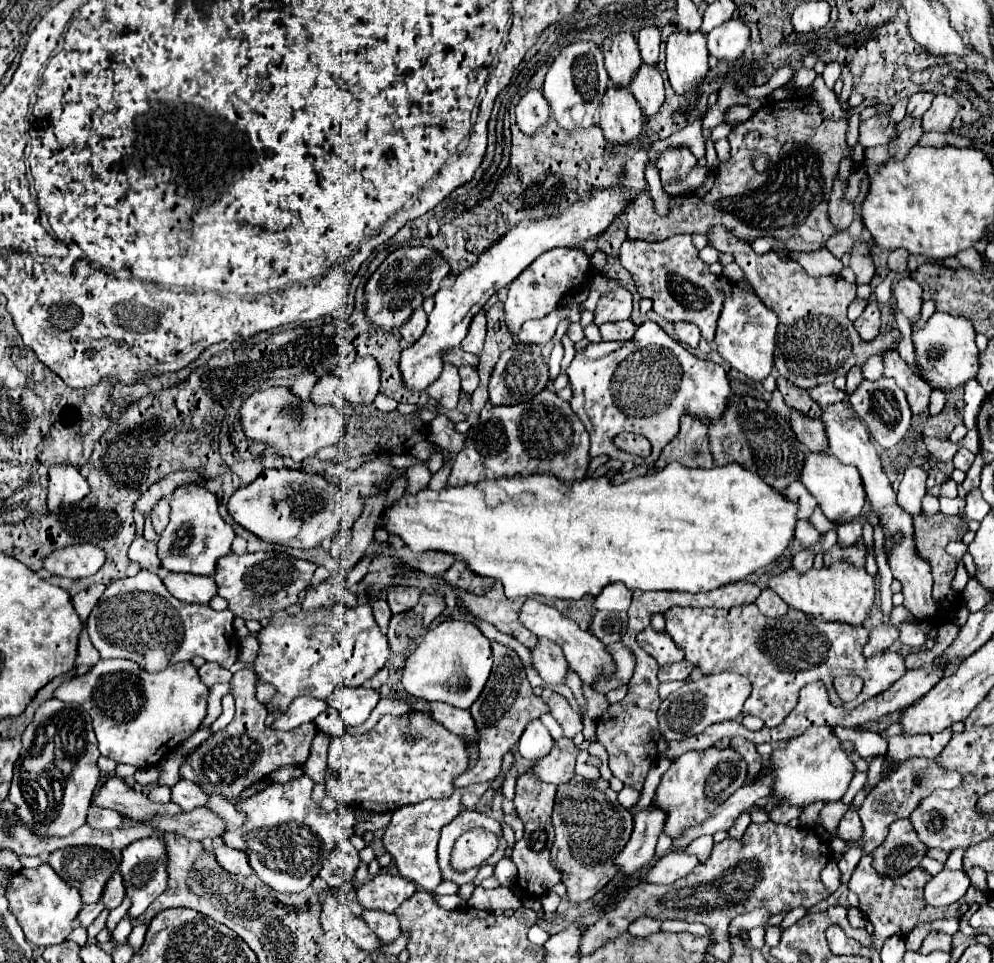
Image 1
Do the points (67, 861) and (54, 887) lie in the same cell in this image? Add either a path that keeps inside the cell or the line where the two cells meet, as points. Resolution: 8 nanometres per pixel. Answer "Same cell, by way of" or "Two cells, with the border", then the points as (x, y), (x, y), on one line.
Two cells, with the border (48, 864), (64, 882), (73, 886), (73, 889), (78, 889), (83, 905)

